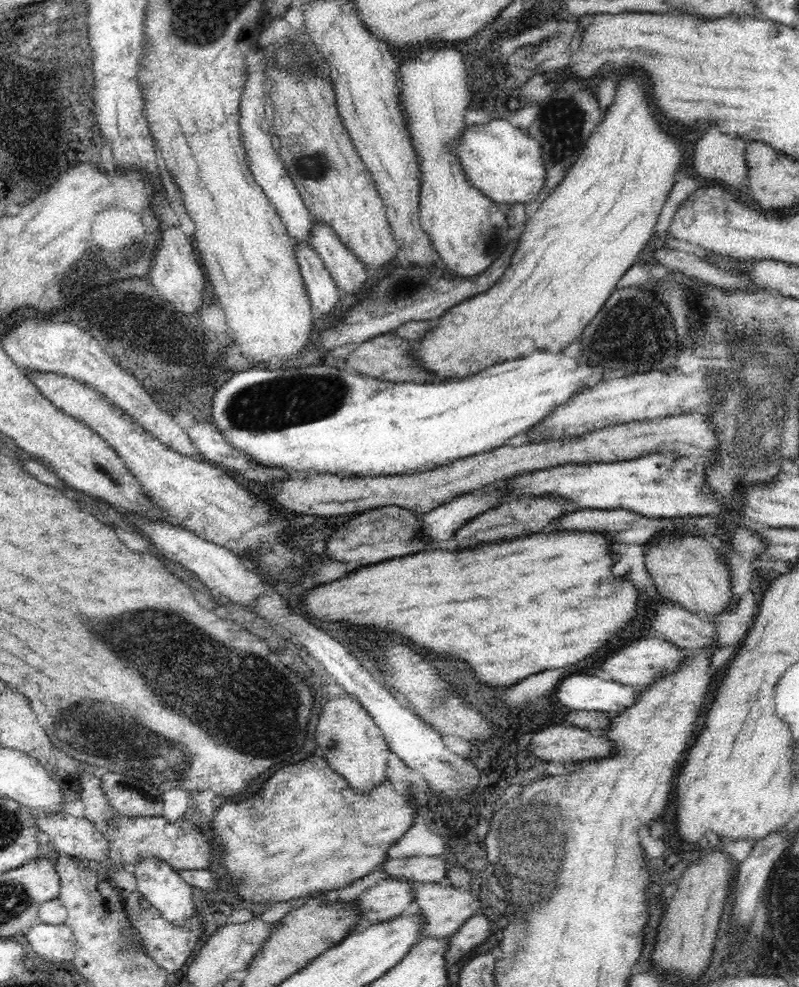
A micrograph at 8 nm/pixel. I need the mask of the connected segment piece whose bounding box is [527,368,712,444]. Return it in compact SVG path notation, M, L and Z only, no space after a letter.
M658 368L648 370L644 374L632 374L624 378L610 378L600 381L594 387L588 387L577 392L567 403L561 404L550 416L542 419L528 432L528 443L542 441L558 441L582 437L585 432L600 430L610 424L631 422L634 420L653 420L670 415L686 414L688 412L706 413L708 404L712 402L708 392L706 374L710 370L700 368L690 376L684 376L681 370L663 372Z

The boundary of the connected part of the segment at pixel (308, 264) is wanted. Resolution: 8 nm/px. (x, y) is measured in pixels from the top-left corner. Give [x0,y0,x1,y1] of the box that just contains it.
[293,244,338,314]

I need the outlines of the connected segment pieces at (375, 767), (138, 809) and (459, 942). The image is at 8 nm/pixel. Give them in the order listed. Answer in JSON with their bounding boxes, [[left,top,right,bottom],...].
[[314,696,390,792],[102,772,163,817],[444,912,492,965]]

